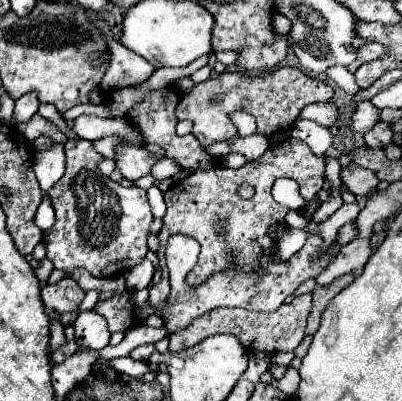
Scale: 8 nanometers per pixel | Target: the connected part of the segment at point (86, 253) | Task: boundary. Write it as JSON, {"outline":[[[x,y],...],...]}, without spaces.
{"outline":[[[69,139],[65,143],[65,155],[67,155],[67,171],[47,191],[51,205],[55,209],[55,225],[43,237],[47,257],[55,263],[57,269],[65,273],[69,273],[71,269],[83,267],[93,277],[121,277],[131,267],[135,267],[149,251],[147,237],[149,237],[149,225],[153,221],[153,215],[147,203],[147,191],[135,185],[121,187],[117,181],[109,177],[99,177],[95,171],[97,171],[97,161],[101,159],[101,155],[95,153],[91,141]]]}

